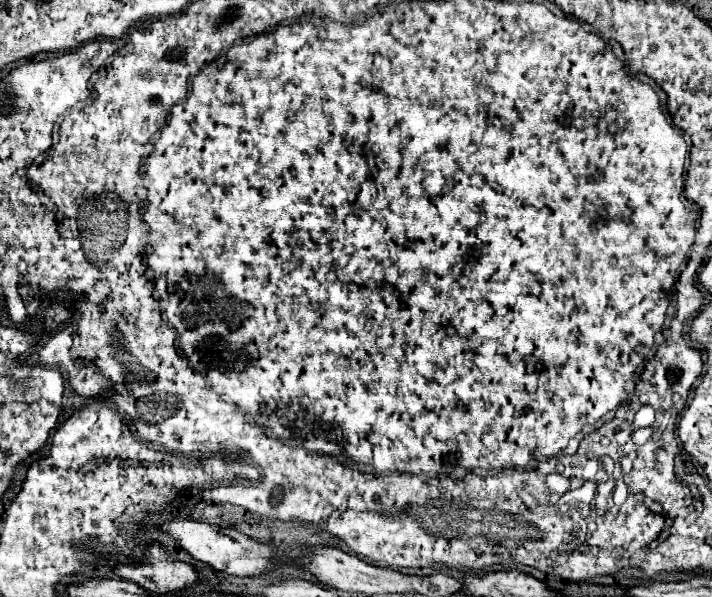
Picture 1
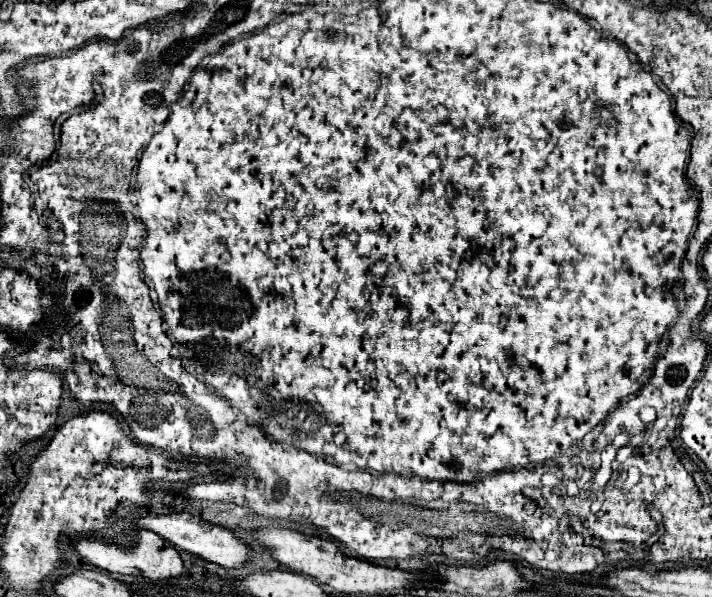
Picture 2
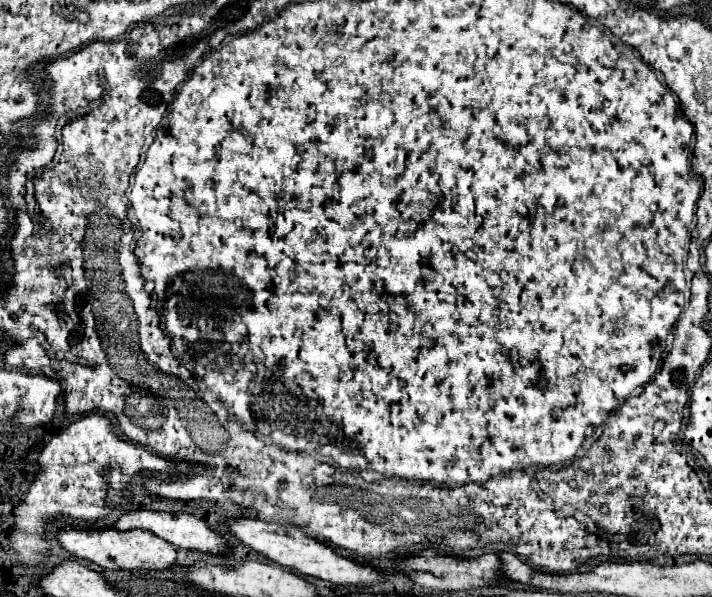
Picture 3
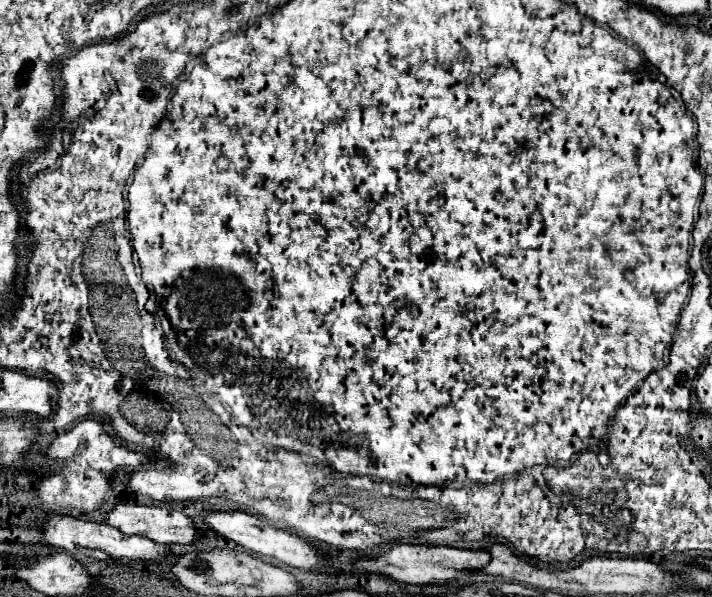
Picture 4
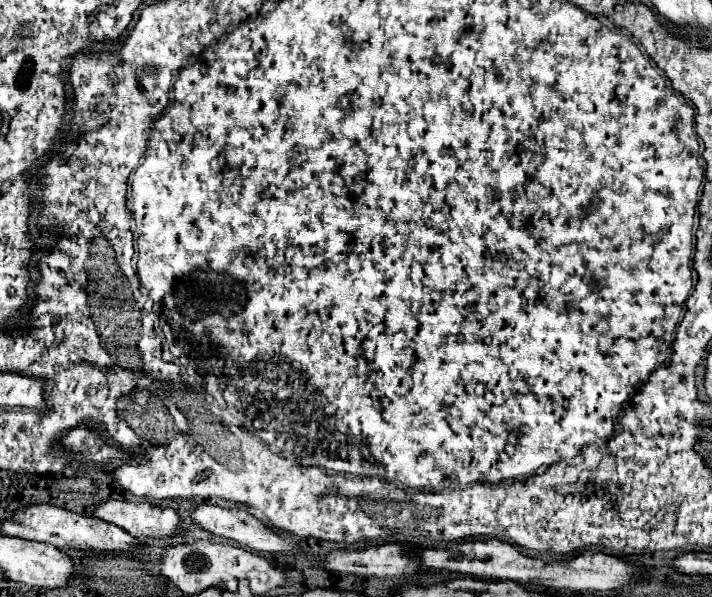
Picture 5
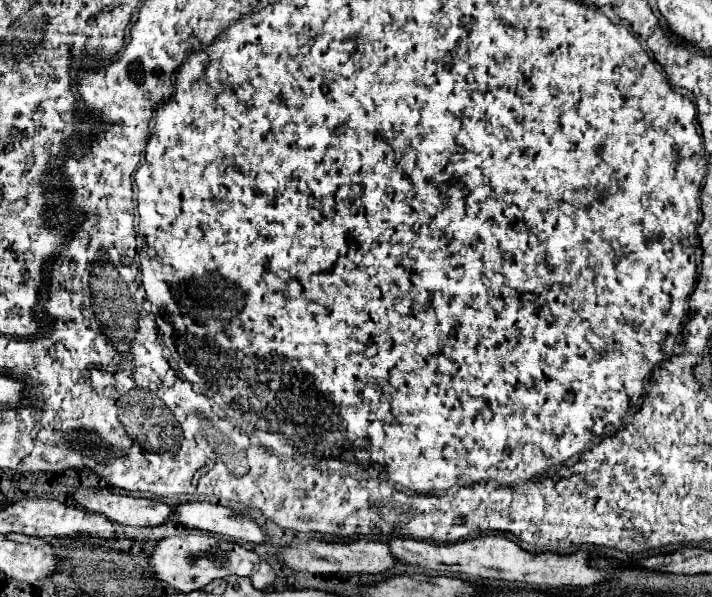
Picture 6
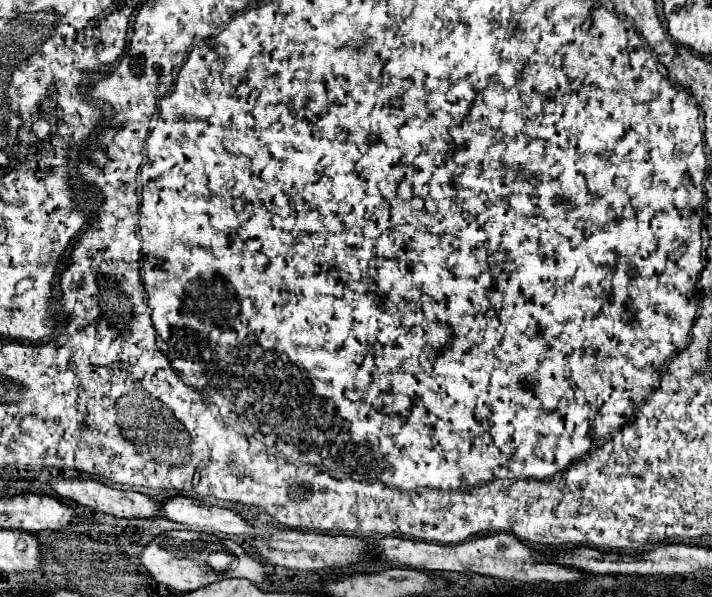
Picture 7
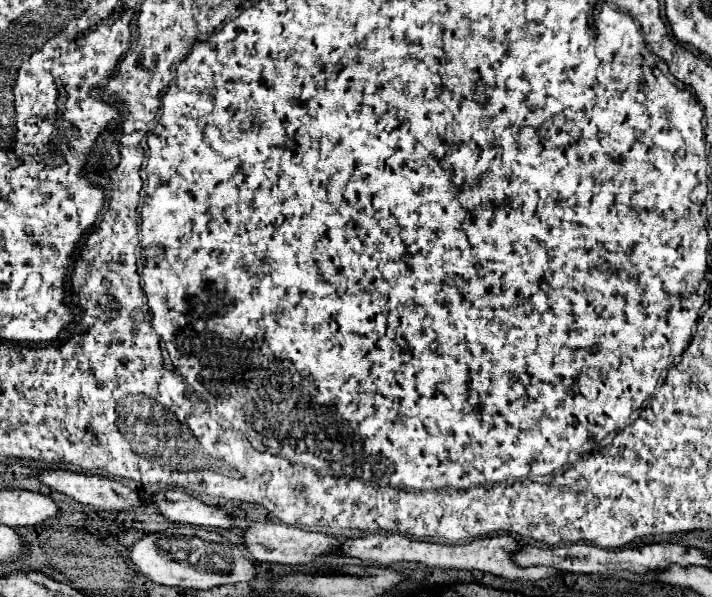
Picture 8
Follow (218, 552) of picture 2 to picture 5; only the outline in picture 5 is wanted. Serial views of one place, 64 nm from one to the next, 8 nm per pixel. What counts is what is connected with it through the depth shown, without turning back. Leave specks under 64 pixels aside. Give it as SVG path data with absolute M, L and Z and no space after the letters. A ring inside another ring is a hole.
M110 498L106 502L100 502L92 508L94 516L100 516L102 520L116 524L124 530L128 530L134 536L170 536L176 534L178 528L178 514L172 508L156 506L148 502L128 502L128 500L116 500Z

